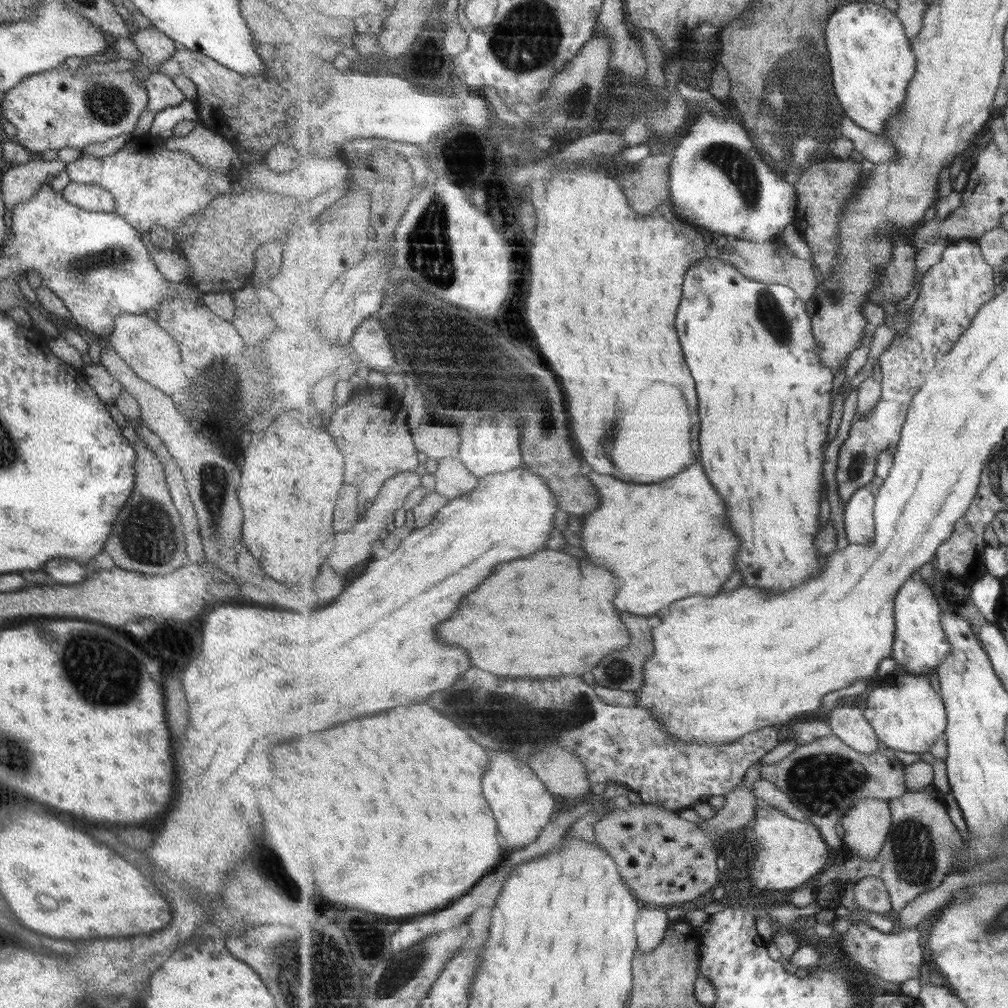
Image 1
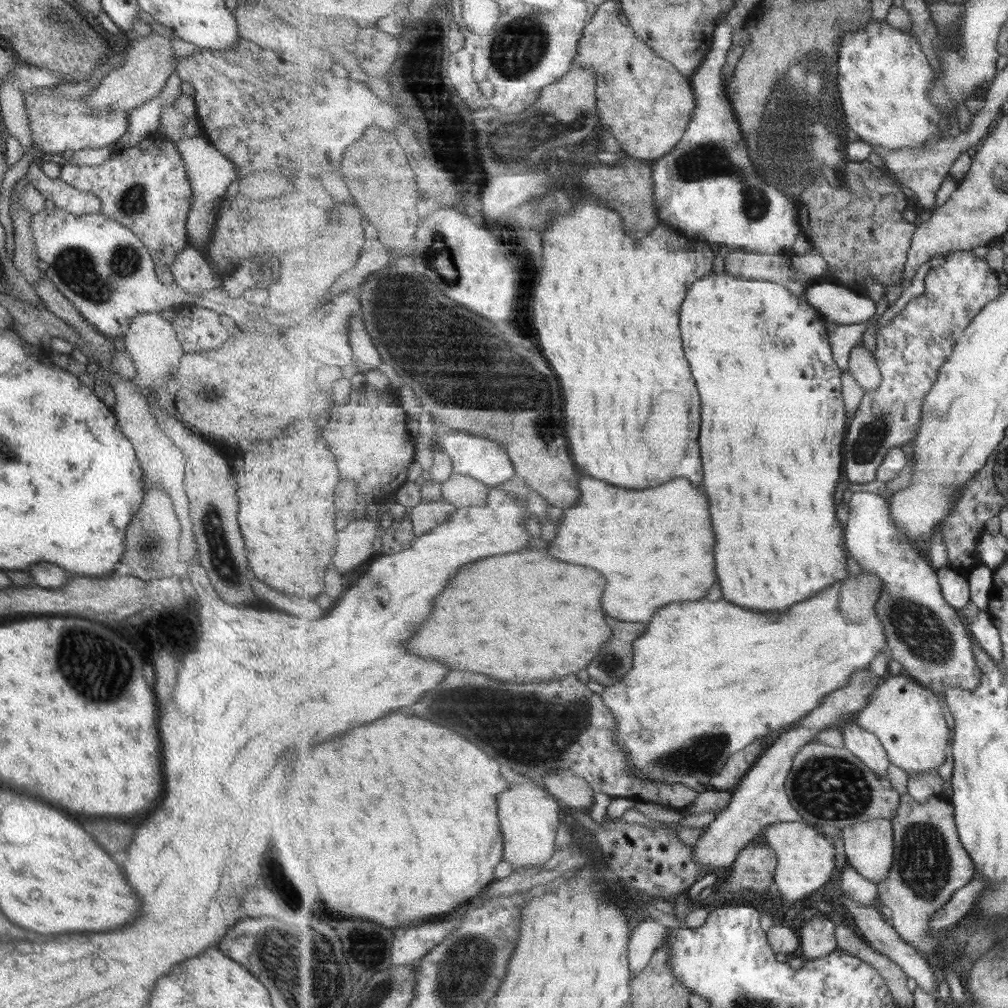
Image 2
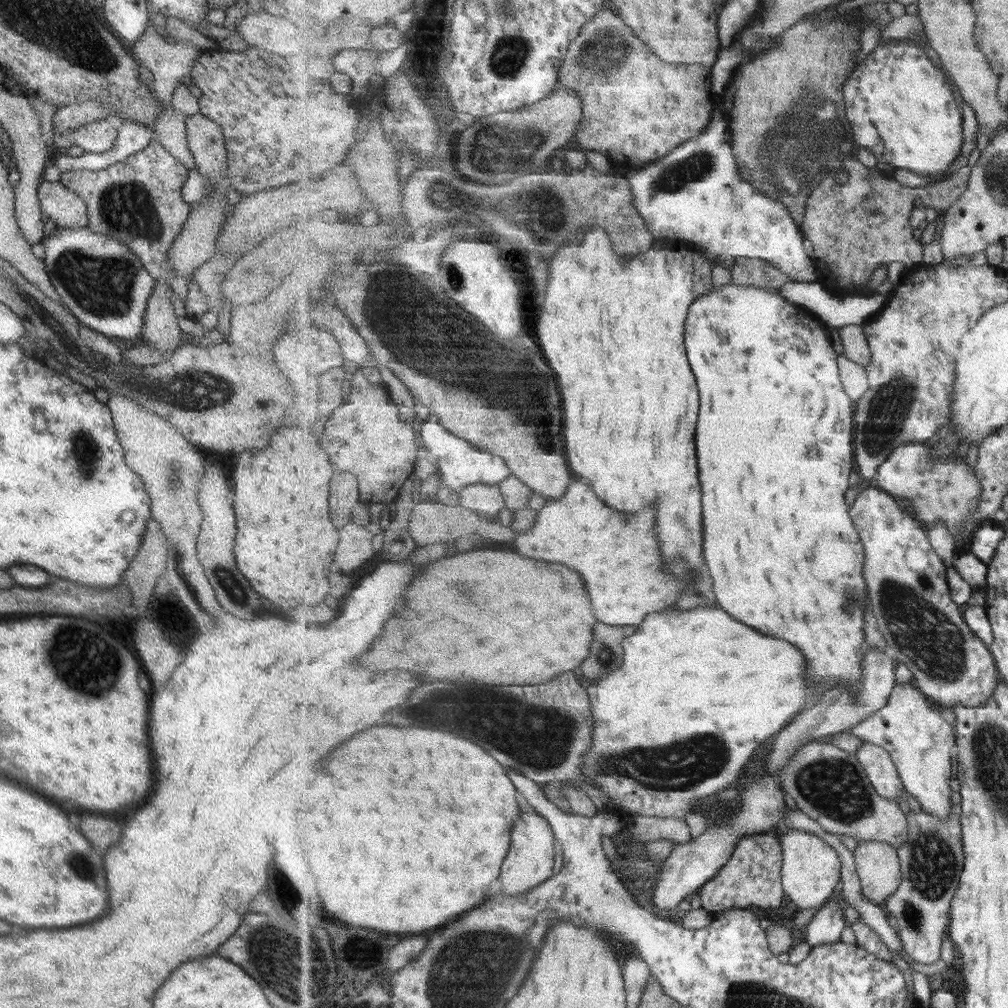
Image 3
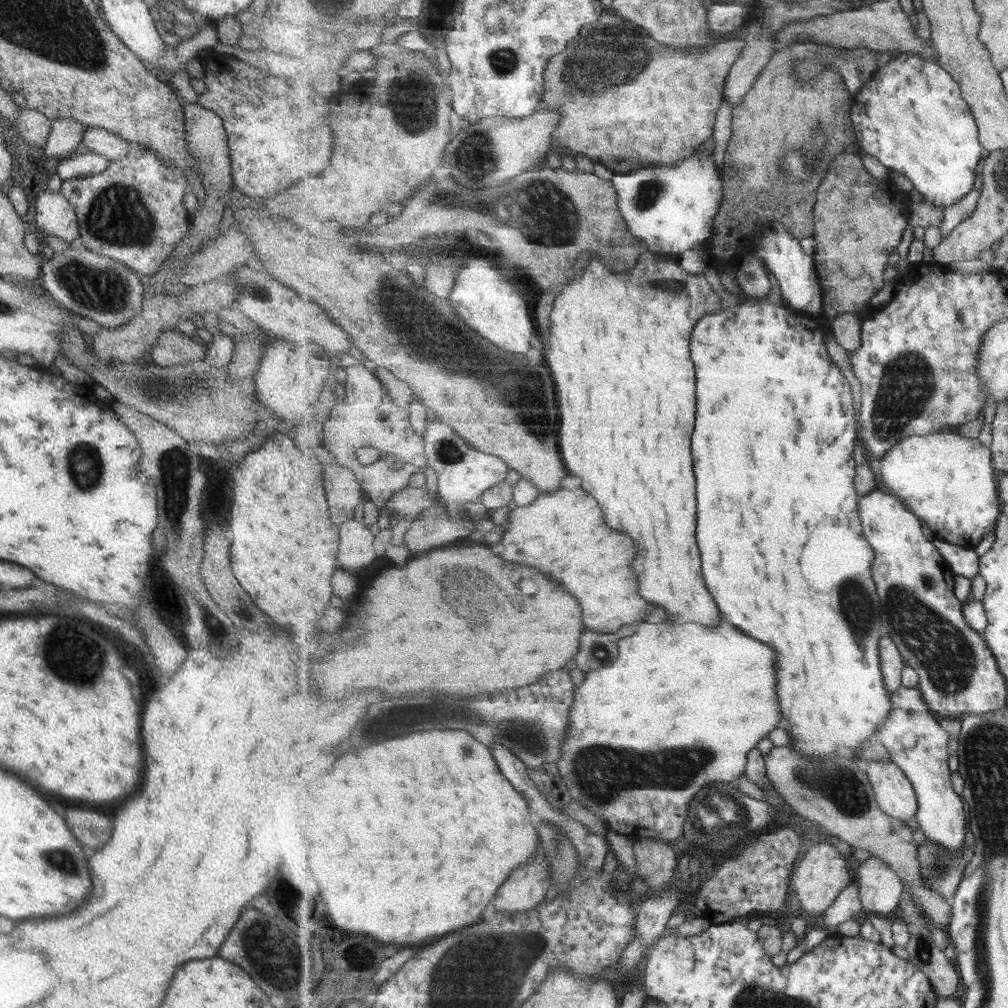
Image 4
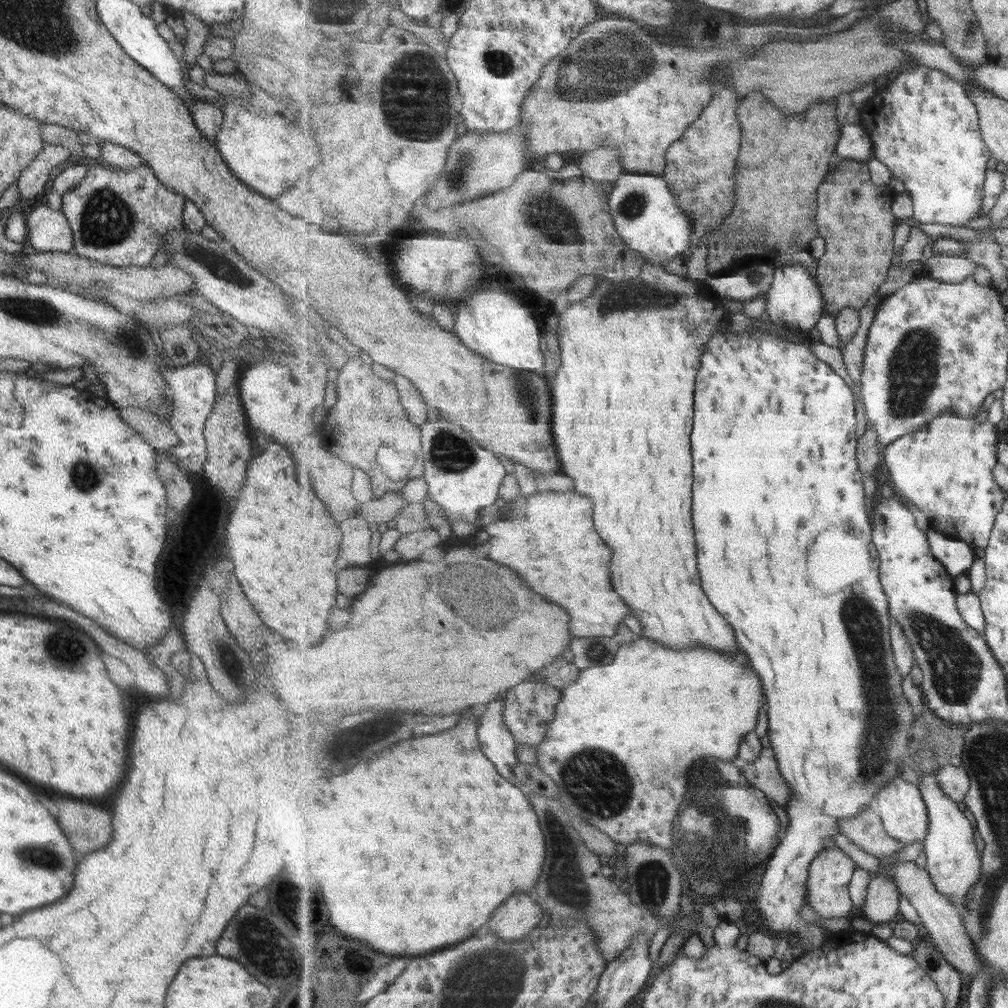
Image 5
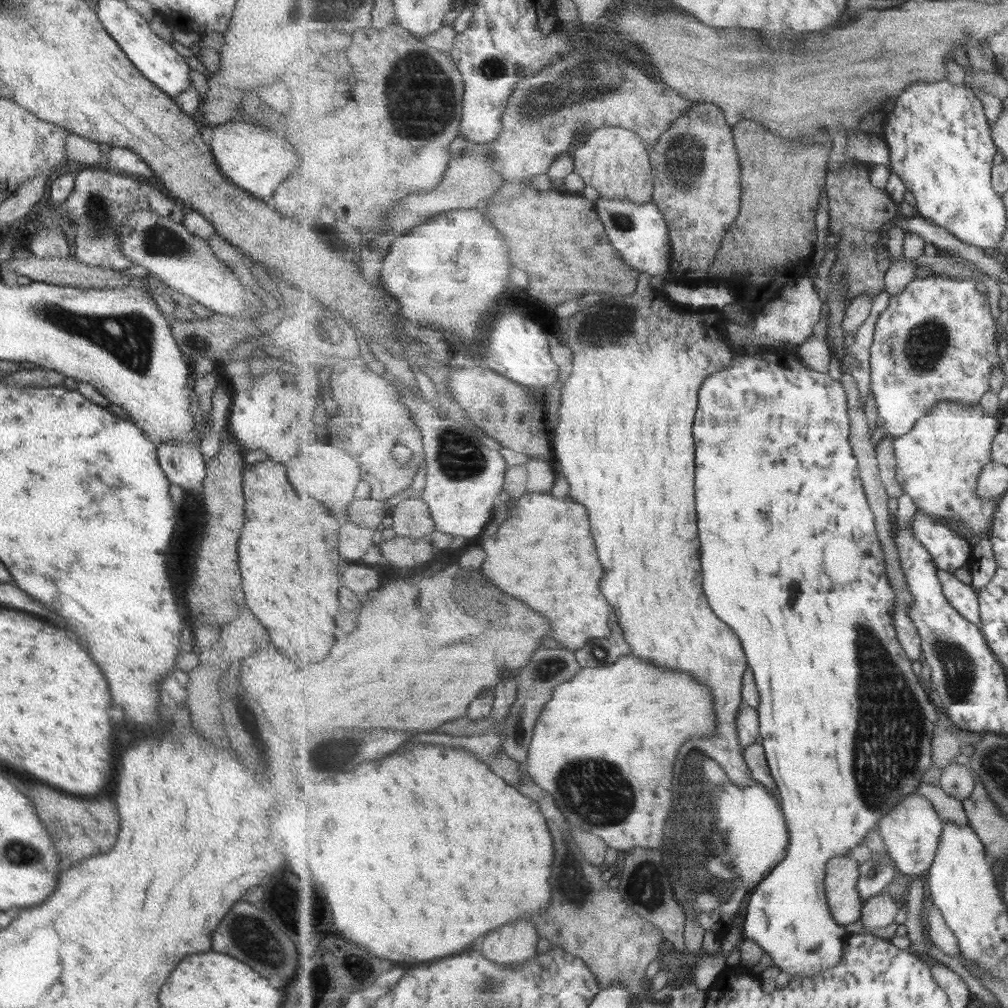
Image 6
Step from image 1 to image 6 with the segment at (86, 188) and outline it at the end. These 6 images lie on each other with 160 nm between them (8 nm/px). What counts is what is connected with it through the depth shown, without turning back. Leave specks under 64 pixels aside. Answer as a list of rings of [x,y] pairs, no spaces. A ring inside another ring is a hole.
[[[57,228],[38,229],[27,245],[28,251],[37,259],[56,258],[66,260],[69,249],[65,235]]]

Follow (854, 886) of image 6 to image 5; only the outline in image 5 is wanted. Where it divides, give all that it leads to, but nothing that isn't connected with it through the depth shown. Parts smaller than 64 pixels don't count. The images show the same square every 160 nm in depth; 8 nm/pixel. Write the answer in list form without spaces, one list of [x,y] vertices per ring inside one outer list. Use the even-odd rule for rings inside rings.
[[[824,849],[811,863],[808,880],[808,904],[823,918],[852,918],[855,910],[850,895],[850,882],[854,878],[856,865],[841,849]]]

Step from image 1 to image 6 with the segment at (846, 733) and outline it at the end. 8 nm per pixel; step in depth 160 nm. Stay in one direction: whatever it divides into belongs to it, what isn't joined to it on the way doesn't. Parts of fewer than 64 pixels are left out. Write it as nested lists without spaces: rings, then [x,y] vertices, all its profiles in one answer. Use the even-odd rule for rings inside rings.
[[[913,791],[893,811],[880,820],[878,831],[884,840],[884,852],[889,854],[898,870],[902,874],[913,875],[914,878],[921,877],[921,880],[925,881],[938,855],[944,825],[945,821],[937,812],[934,804],[919,792]]]

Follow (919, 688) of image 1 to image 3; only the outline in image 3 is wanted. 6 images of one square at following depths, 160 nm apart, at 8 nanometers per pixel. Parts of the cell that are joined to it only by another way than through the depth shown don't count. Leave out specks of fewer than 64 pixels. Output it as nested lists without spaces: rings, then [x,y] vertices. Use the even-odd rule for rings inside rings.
[[[896,683],[887,706],[850,729],[849,734],[886,748],[898,769],[907,794],[912,794],[920,802],[922,810],[942,820],[950,818],[951,758],[957,756],[957,733],[943,718],[942,710],[935,702],[927,699],[923,692],[909,683]]]

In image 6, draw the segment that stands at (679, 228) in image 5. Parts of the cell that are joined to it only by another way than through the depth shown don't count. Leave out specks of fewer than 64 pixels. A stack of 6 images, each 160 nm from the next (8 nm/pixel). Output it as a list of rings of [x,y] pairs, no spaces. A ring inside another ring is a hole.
[[[599,198],[595,202],[599,217],[607,229],[613,247],[621,253],[624,261],[635,270],[651,276],[659,276],[670,270],[673,249],[671,249],[671,230],[667,227],[667,219],[660,207],[652,199],[647,204],[637,204],[616,198],[607,200]]]

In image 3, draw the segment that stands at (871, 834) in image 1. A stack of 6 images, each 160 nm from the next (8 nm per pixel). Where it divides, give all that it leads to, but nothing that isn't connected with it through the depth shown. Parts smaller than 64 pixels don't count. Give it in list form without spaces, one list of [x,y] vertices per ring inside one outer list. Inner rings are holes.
[[[857,841],[854,855],[863,894],[871,902],[885,906],[902,883],[898,849],[888,842]]]

